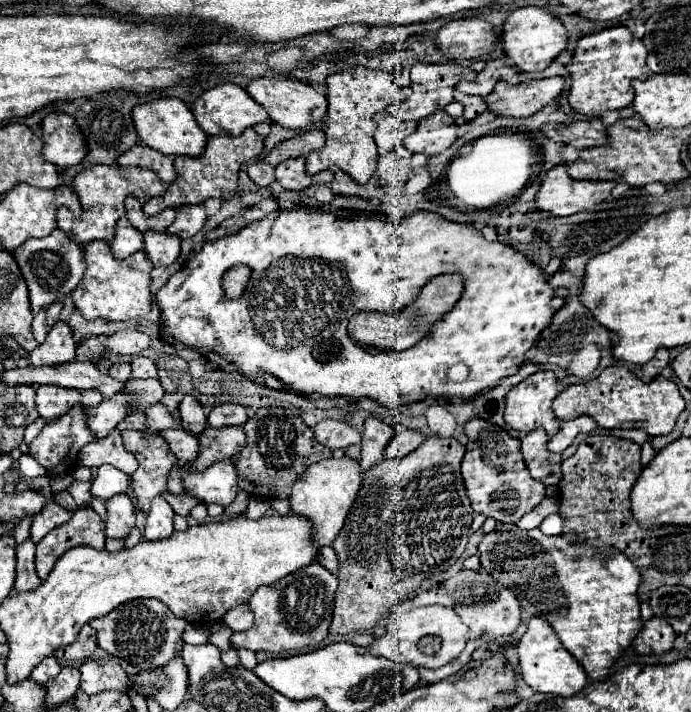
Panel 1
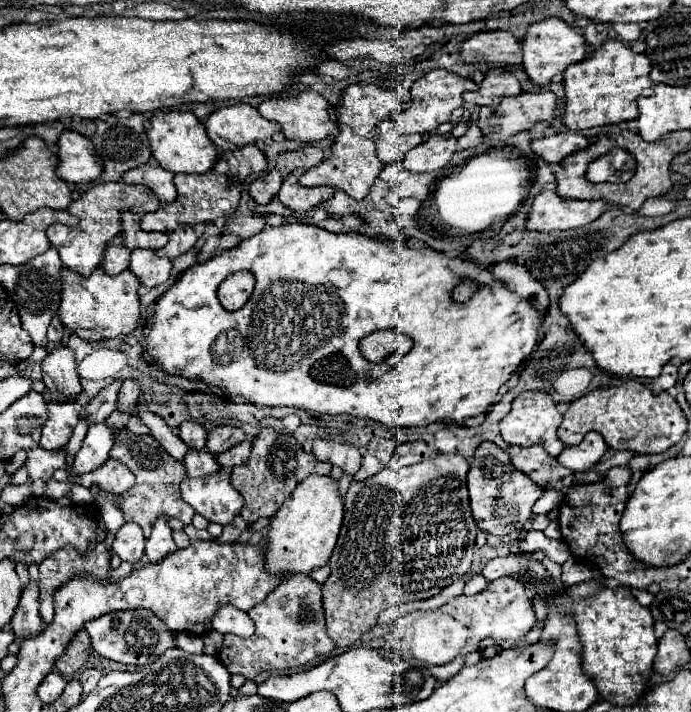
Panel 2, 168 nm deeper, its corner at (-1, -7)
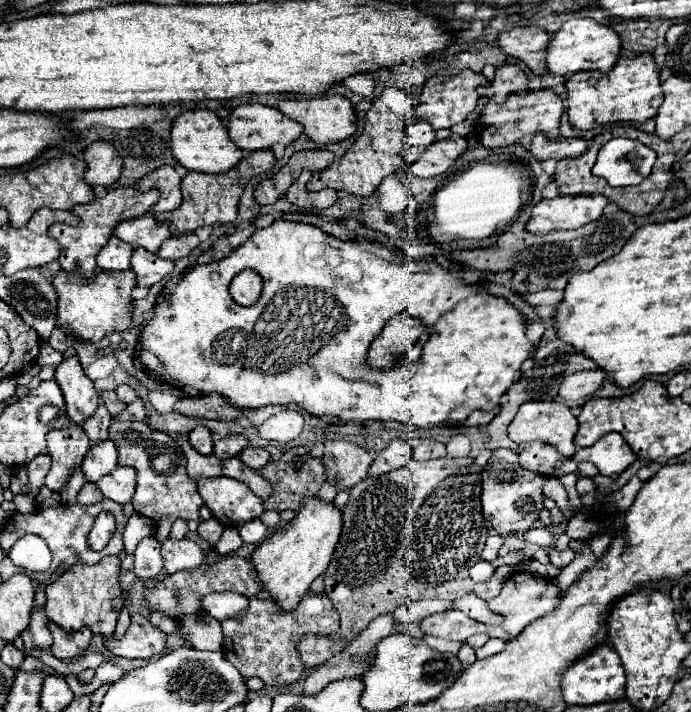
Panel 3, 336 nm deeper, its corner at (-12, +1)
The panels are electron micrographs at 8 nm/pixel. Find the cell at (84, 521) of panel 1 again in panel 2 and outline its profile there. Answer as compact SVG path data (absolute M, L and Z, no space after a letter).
M105 542L95 544L85 554L79 554L73 546L65 546L39 562L39 612L43 622L53 620L53 590L77 574L109 578L109 550Z

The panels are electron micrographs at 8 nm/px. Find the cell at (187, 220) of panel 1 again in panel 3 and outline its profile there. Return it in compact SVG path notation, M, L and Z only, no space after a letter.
M184 234L184 236L178 236L178 238L168 238L164 240L164 244L160 246L158 250L158 256L164 258L164 260L178 260L178 258L184 258L188 256L196 246L200 244L200 240L196 238L196 234Z

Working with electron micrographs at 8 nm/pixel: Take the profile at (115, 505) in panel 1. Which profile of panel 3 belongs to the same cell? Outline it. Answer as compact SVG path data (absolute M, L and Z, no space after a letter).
M154 536L140 540L136 552L134 552L134 574L138 580L148 582L156 580L164 572L162 556L160 556L160 544Z

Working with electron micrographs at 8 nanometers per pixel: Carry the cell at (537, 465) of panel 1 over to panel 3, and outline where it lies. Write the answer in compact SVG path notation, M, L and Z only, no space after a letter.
M530 442L520 450L518 456L518 462L524 470L532 470L542 476L560 478L564 474L578 470L578 462L574 462L572 458L562 458L550 444L544 446L540 442Z

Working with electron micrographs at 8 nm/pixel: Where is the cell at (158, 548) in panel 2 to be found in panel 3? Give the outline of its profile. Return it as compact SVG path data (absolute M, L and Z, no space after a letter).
M168 538L162 544L162 558L164 558L164 568L166 574L176 574L180 570L194 570L202 564L204 552L198 546L198 542L182 538L182 540L172 540Z

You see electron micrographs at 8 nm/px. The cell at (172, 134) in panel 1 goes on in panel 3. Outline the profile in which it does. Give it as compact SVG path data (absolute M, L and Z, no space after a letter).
M194 110L180 114L172 124L172 152L176 160L188 172L204 172L204 174L222 174L234 168L242 158L244 152L230 140L226 126L212 110Z

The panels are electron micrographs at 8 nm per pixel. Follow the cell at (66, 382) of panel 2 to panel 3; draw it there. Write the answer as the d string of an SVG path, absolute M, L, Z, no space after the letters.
M76 356L66 358L56 368L56 382L62 388L70 422L82 426L96 412L100 396L94 388L94 382L84 374Z

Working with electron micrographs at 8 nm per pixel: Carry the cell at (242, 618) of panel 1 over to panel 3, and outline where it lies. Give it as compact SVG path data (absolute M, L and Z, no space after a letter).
M236 592L206 594L202 598L202 610L216 620L226 620L232 616L244 616L248 608L248 598Z

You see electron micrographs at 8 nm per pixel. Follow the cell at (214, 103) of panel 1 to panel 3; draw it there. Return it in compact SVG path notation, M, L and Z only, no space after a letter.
M244 104L244 106L238 106L230 114L228 132L230 132L232 142L238 148L248 150L248 152L256 152L256 150L270 150L274 144L290 146L292 142L296 142L302 136L304 128L296 120L278 112L278 108L270 108L270 106L262 106L262 104Z

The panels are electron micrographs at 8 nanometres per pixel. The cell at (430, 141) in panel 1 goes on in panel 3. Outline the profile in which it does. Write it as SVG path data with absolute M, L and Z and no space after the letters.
M452 134L450 138L434 142L432 146L428 146L428 150L408 168L408 172L414 174L416 178L440 176L458 160L458 156L466 148L468 148L466 140L462 136Z

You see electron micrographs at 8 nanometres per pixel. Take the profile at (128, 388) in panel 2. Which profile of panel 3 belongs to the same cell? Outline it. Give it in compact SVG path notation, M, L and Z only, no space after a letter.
M128 384L118 386L118 388L116 388L116 396L118 396L118 400L124 402L124 404L130 404L130 402L136 400L136 392L134 392L134 388L130 388Z

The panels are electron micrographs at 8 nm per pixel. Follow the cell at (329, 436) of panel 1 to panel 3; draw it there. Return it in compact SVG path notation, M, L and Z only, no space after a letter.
M332 440L324 444L322 462L326 468L326 480L338 490L350 490L368 476L372 454L352 442Z

